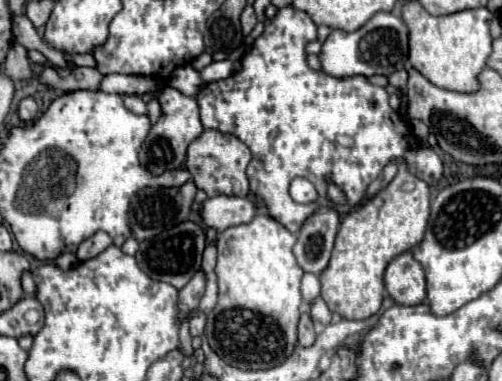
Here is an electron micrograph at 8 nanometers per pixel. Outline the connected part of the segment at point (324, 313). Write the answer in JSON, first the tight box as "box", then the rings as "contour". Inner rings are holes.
{"box":[309,296,333,324],"contour":[[[317,296],[317,298],[311,302],[309,314],[311,314],[311,318],[313,318],[315,322],[321,322],[321,324],[329,324],[329,322],[331,322],[331,316],[333,316],[321,296]]]}

